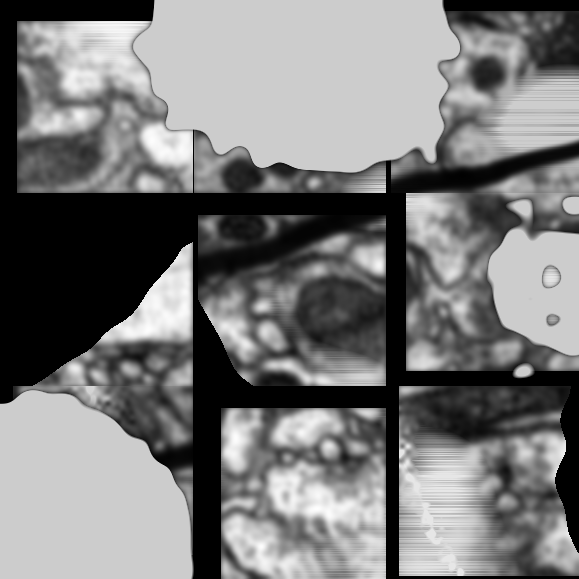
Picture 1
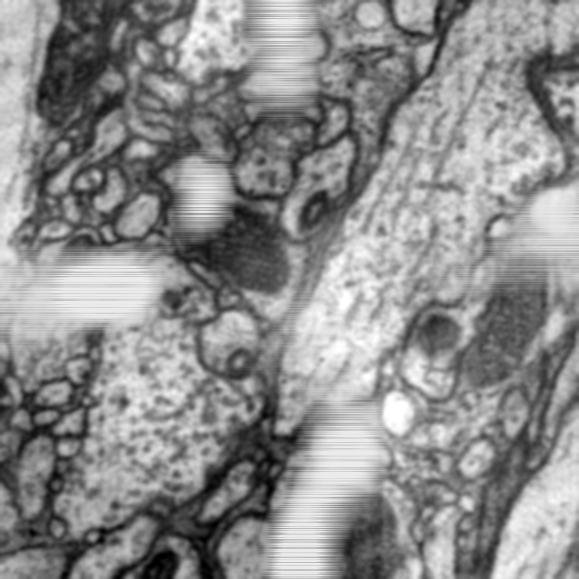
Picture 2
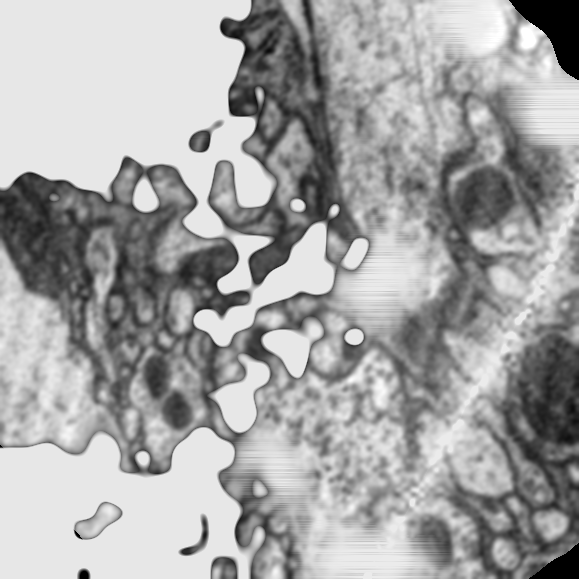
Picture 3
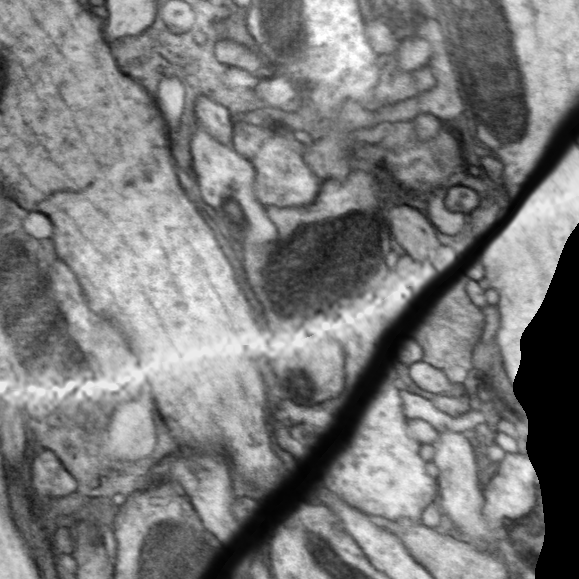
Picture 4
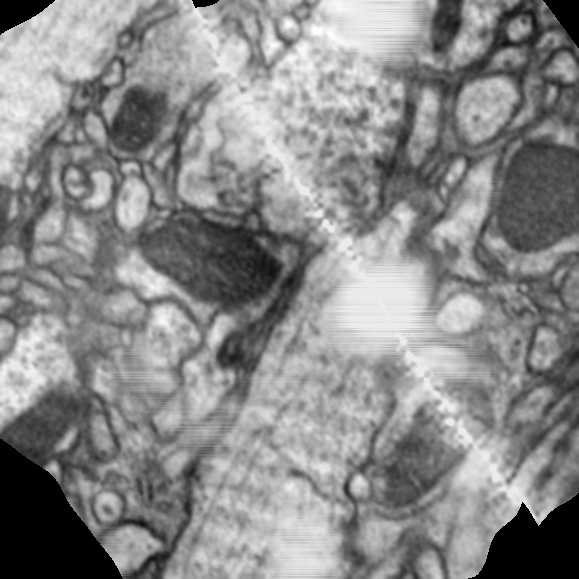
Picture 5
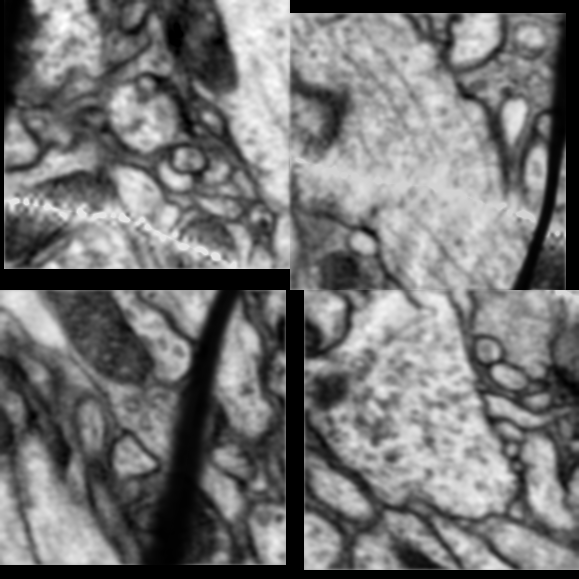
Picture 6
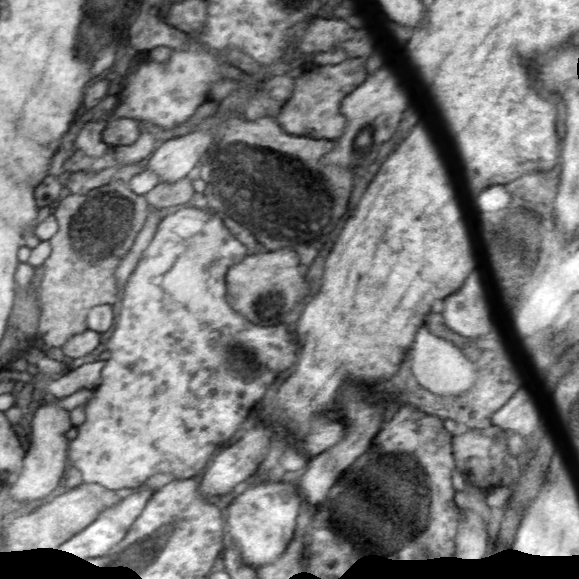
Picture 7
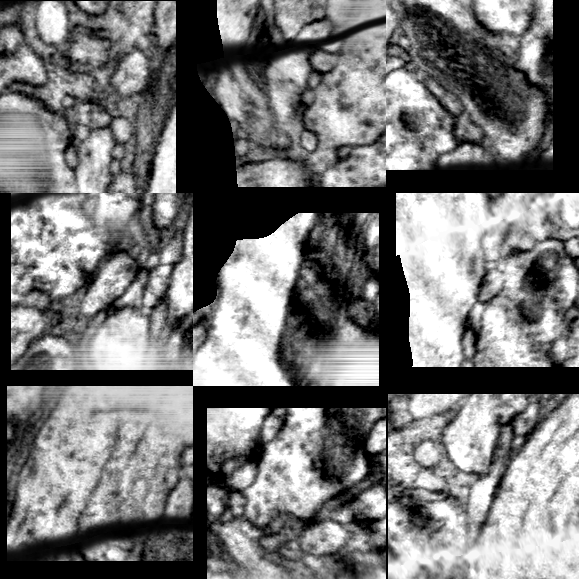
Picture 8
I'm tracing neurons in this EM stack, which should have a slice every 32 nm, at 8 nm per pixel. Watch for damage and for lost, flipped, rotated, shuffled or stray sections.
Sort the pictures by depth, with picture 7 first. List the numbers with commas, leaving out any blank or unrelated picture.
7, 6, 4, 5, 2, 8, 3, 1

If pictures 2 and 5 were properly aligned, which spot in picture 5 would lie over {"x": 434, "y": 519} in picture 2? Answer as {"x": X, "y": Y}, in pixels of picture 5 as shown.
{"x": 566, "y": 281}

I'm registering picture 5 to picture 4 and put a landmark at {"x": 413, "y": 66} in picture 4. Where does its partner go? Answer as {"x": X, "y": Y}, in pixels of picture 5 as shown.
{"x": 3, "y": 297}

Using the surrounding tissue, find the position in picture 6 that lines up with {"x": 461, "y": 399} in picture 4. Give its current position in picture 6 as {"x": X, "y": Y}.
{"x": 542, "y": 395}

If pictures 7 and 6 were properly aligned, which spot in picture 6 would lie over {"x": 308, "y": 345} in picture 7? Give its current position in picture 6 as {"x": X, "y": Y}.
{"x": 255, "y": 370}

